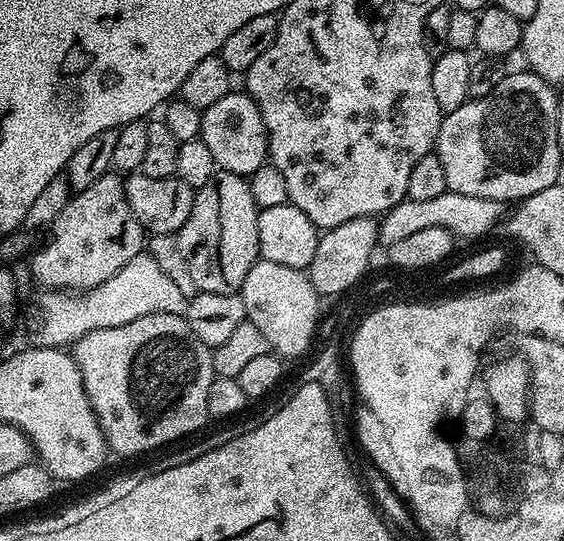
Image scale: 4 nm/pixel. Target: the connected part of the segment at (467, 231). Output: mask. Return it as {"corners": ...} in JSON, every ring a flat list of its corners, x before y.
{"corners":[[448,190,435,197,434,200,415,201,406,198,385,212,378,224,378,240,382,246,388,247,406,237,411,237,421,229,446,228,456,238,479,237,489,232,506,216,506,204,491,198,468,197]]}

